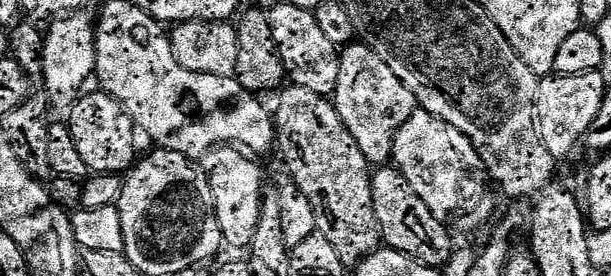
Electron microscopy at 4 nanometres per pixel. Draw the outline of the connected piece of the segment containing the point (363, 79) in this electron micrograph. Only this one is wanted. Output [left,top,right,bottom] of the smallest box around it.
[332,41,416,160]

